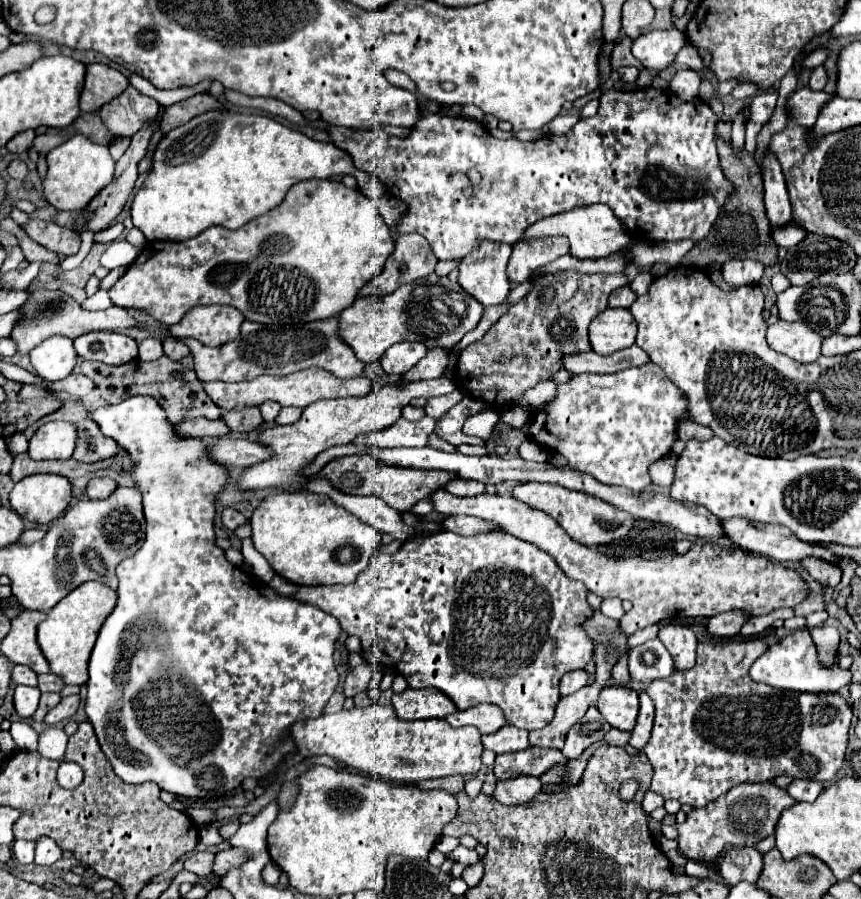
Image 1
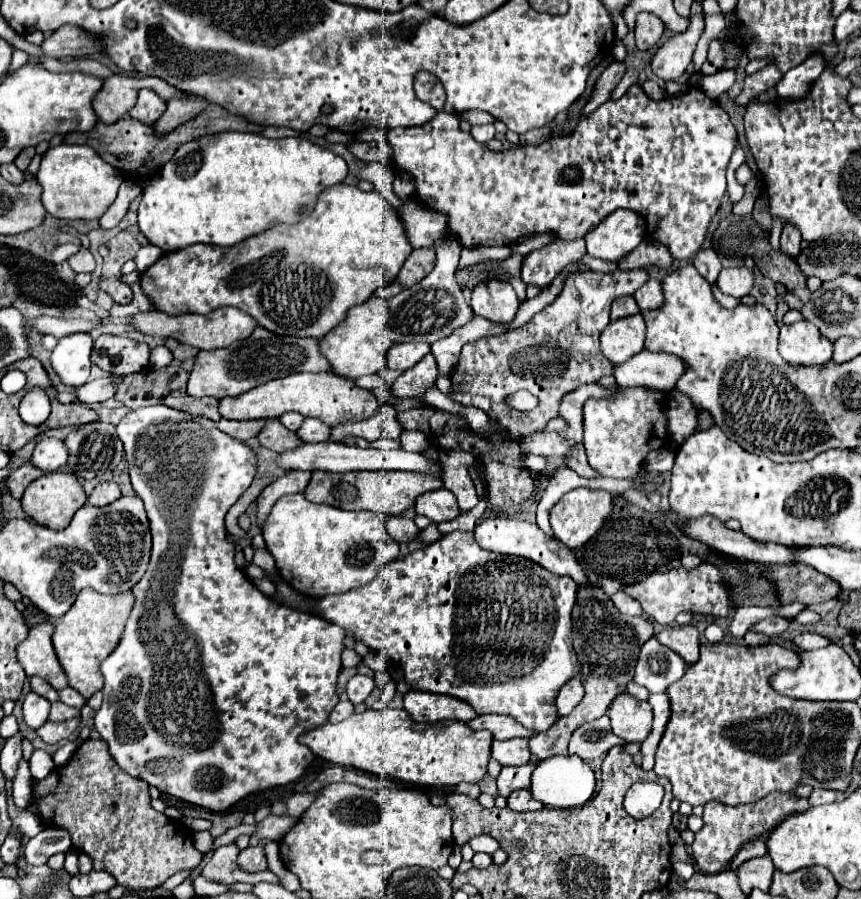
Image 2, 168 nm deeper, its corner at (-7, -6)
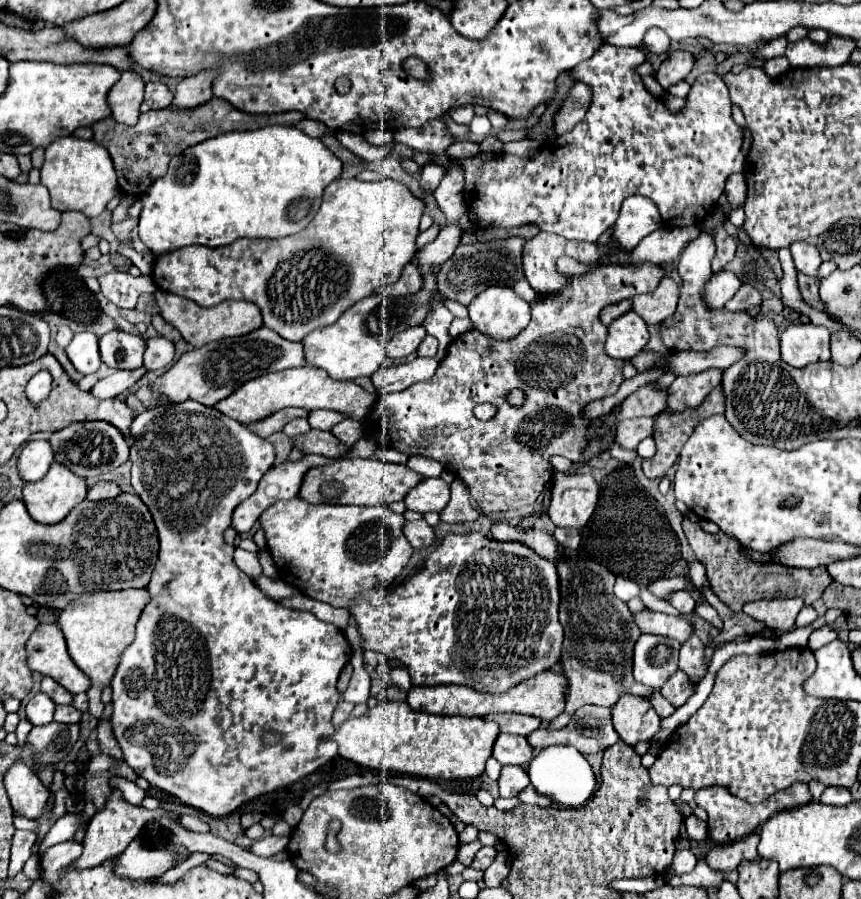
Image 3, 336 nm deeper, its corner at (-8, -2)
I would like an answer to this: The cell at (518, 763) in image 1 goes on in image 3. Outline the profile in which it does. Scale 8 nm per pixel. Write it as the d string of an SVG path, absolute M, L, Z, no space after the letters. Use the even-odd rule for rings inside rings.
M502 767L498 785L500 785L502 797L516 797L524 787L530 785L530 779L524 767Z

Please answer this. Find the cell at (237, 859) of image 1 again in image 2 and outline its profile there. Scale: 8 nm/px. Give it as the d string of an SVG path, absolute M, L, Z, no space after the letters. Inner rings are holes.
M261 845L257 847L247 847L239 853L239 867L243 871L255 873L255 871L265 871L267 869L267 857Z

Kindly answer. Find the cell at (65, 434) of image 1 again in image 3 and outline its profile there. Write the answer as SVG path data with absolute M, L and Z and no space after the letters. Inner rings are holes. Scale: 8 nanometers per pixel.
M30 441L24 445L18 457L18 471L24 481L38 481L46 475L50 465L54 463L54 451L50 441Z

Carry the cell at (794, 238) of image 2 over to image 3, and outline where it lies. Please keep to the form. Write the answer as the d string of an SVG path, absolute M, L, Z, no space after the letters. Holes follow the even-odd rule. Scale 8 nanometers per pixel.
M796 241L796 243L790 245L790 251L792 251L792 257L794 257L796 269L802 271L804 275L816 277L818 265L820 265L822 261L820 261L820 253L816 251L814 245L808 245L808 243L804 243L804 241Z

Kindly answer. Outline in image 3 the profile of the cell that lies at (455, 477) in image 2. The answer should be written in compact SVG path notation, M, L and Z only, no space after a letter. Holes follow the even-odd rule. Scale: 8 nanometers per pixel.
M454 479L450 503L448 503L448 507L440 513L442 521L446 521L446 523L454 523L454 521L466 523L466 521L474 521L478 515L480 515L480 511L472 505L468 487L466 487L460 479Z

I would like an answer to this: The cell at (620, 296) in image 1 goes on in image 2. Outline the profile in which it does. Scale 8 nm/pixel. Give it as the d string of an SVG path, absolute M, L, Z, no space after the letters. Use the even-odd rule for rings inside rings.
M619 297L611 305L611 321L621 319L621 317L629 317L629 315L635 315L635 313L639 313L639 307L637 307L633 297Z

